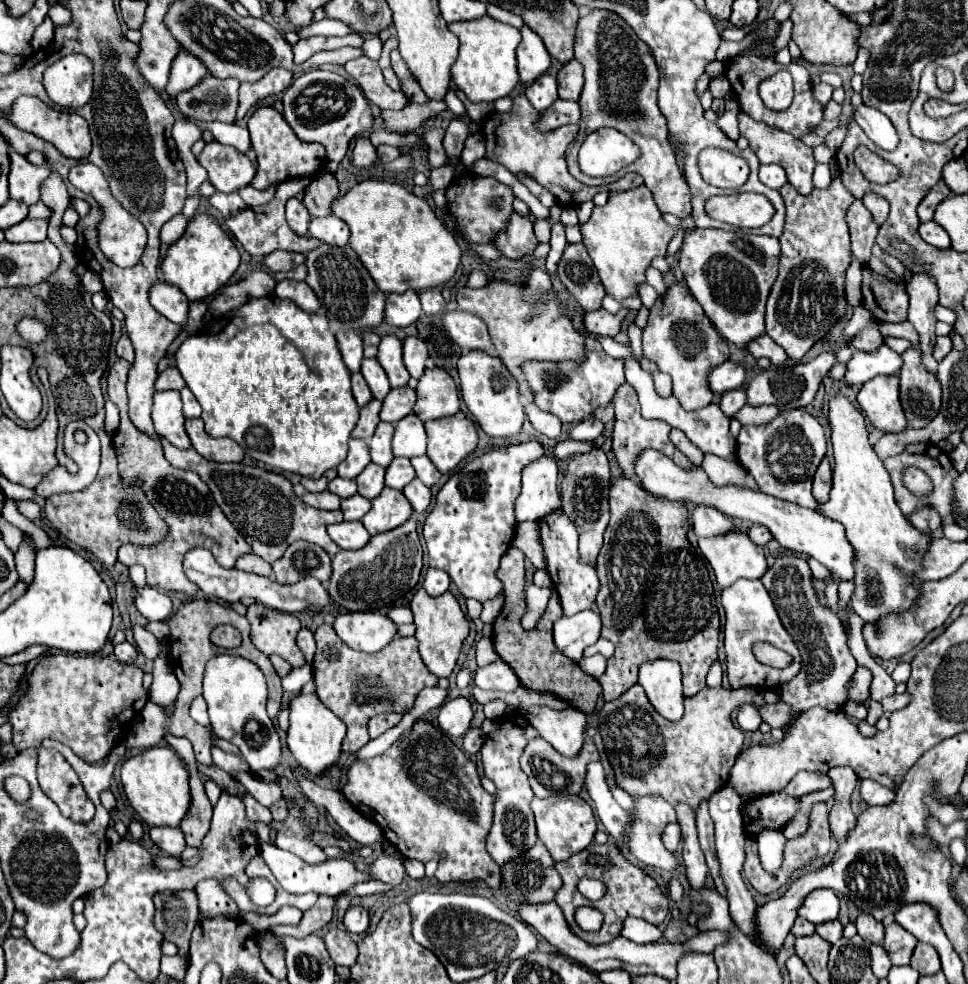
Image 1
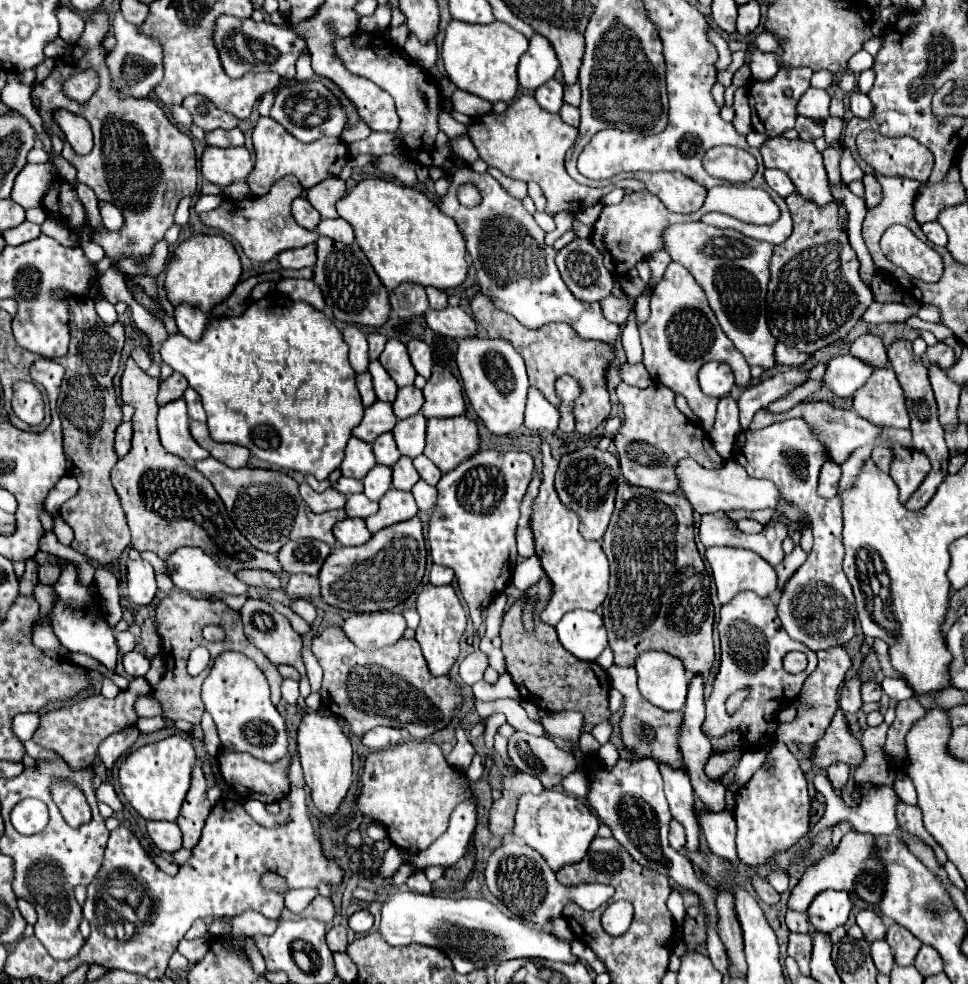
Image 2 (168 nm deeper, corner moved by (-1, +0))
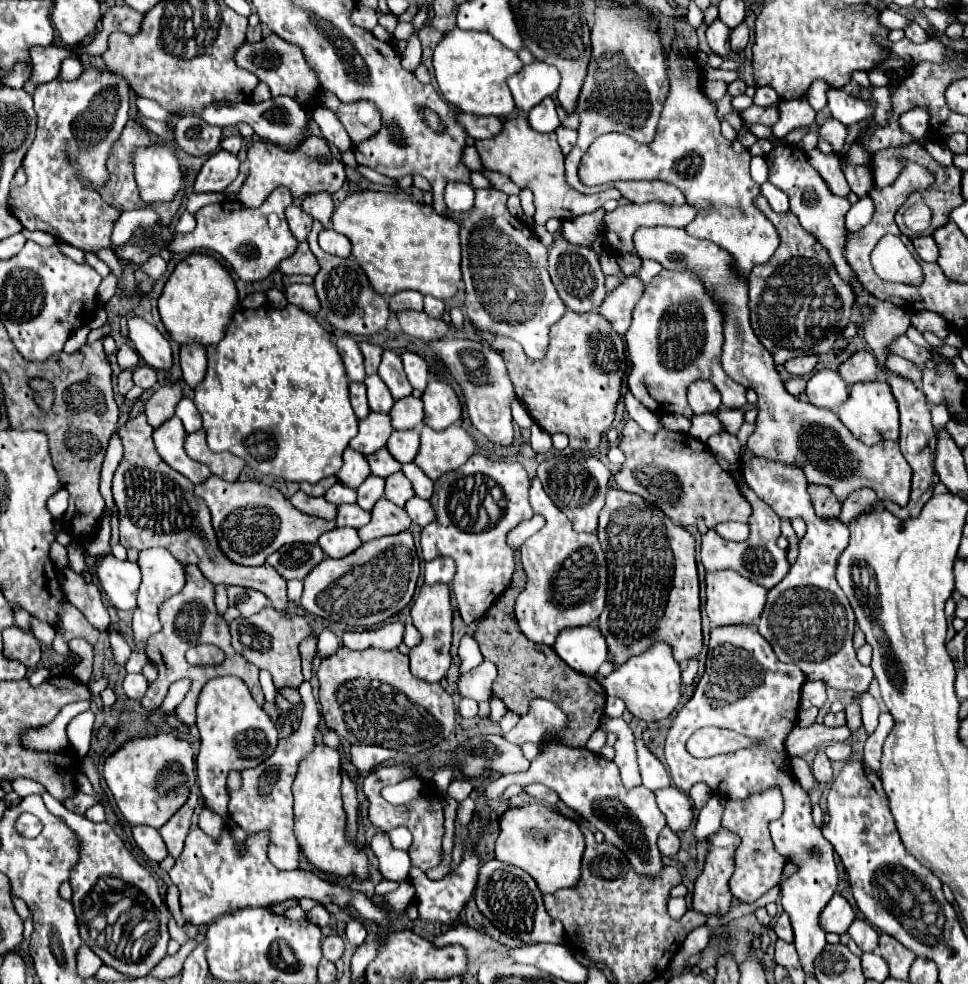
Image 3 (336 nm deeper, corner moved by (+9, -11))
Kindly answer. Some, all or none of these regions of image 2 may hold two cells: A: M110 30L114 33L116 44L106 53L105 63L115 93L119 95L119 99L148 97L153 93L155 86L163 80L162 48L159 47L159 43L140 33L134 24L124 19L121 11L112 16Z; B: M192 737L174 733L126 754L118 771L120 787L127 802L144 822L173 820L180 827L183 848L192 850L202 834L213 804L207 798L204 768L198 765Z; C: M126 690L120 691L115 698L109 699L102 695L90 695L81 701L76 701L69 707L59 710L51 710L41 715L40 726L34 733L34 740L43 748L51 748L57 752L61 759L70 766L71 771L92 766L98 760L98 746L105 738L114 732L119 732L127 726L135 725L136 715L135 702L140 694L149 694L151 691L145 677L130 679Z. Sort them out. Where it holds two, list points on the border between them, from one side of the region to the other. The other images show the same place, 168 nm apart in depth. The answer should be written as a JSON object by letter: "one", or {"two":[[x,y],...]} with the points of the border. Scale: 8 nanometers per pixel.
{"A":"one","B":{"two":[[198,765],[191,771],[189,788],[175,821]]},"C":"one"}

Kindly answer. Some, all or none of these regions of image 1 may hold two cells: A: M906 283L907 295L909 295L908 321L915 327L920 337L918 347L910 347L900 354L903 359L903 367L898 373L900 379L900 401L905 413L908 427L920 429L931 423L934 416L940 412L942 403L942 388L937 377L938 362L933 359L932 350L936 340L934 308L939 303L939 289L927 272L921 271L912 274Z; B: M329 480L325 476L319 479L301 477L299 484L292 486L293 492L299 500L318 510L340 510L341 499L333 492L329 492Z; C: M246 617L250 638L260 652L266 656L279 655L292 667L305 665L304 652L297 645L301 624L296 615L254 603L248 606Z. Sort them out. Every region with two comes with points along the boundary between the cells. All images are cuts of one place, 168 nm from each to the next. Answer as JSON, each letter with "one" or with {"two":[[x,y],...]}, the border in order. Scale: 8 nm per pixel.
{"A":{"two":[[918,347],[923,357],[923,364],[935,373]]},"B":{"two":[[299,483],[309,491],[318,492],[328,489]]},"C":"one"}

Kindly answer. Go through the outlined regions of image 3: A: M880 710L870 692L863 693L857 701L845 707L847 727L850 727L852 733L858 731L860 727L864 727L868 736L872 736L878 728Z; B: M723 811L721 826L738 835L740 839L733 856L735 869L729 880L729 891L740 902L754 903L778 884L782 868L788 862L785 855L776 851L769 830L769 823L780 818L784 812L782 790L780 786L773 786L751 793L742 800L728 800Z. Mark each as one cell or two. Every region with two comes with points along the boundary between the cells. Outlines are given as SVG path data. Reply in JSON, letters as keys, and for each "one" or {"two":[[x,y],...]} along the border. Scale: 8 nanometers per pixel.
{"A":{"two":[[857,699],[860,713],[862,726]]},"B":"one"}

